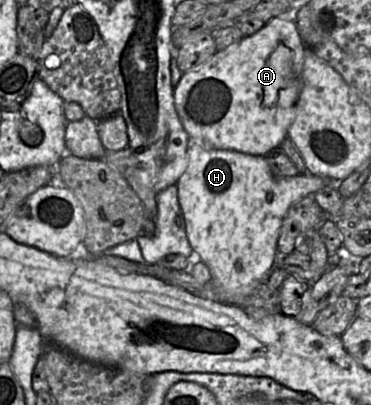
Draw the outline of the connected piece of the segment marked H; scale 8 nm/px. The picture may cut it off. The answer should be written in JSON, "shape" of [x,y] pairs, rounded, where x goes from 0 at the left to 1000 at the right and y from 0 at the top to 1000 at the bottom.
{"shape":[[[509,343],[509,360],[504,368],[504,412],[474,452],[480,469],[480,496],[499,548],[499,565],[507,595],[518,615],[539,627],[542,644],[553,647],[566,667],[569,696],[563,701],[563,709],[574,719],[574,726],[569,726],[569,736],[580,736],[588,743],[604,748],[639,751],[639,741],[658,738],[704,694],[720,696],[722,674],[736,664],[736,649],[747,622],[747,598],[752,588],[755,563],[782,509],[798,496],[830,481],[846,481],[849,474],[871,464],[884,462],[911,467],[922,447],[925,444],[852,435],[838,427],[752,440],[733,427],[714,385],[687,385],[625,370],[555,368],[528,353],[515,351]]]}

